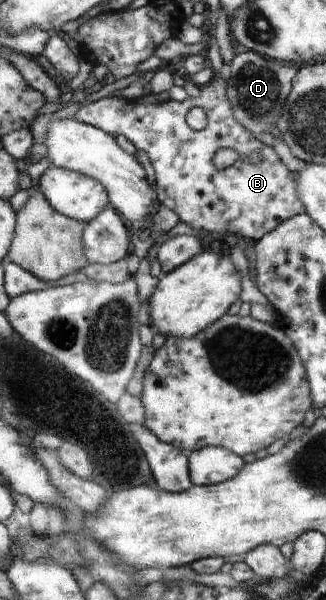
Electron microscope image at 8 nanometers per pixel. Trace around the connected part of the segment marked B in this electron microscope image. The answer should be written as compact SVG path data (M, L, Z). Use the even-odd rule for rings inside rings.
M224 64L220 73L215 77L215 82L204 84L197 97L188 97L184 101L165 100L161 104L142 104L137 98L127 100L119 97L102 97L87 106L81 106L74 115L75 120L99 127L107 133L117 136L125 136L135 148L145 150L155 170L155 178L160 204L174 210L180 222L186 222L195 233L200 230L205 232L219 232L219 234L237 234L243 236L245 241L255 244L277 229L282 222L305 213L306 208L298 194L298 174L279 159L273 147L265 145L261 141L247 133L234 117L229 97L226 93L227 81L231 77L230 65ZM194 106L200 106L207 114L208 122L202 130L191 129L185 123L185 115ZM220 148L233 148L239 153L237 161L225 170L217 170L212 162L213 155ZM259 152L261 160L252 162L251 154Z

